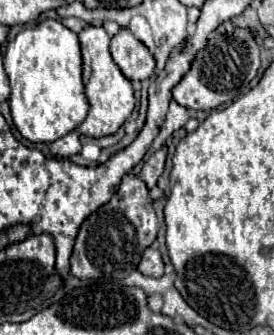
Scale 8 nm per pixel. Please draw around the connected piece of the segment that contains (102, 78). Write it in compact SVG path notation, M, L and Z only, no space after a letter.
M88 26L80 34L80 46L82 46L82 58L84 58L84 86L86 96L90 100L90 112L86 120L80 124L78 132L90 138L102 138L118 132L118 128L126 122L126 118L134 110L134 90L130 80L120 72L120 68L114 64L110 56L110 36L102 26Z

